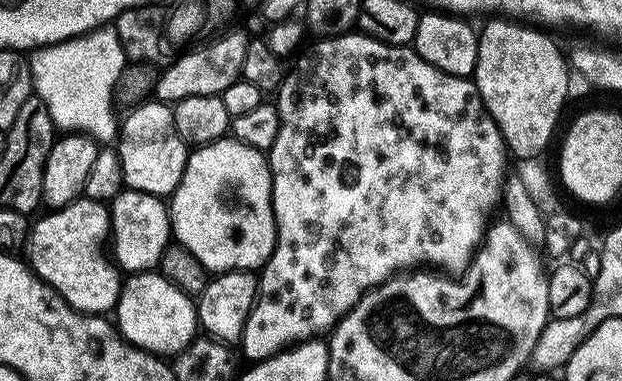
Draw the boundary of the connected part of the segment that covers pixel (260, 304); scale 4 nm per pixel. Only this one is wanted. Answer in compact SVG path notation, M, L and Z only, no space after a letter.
M340 32L319 41L323 42L317 43L288 72L287 79L279 86L279 127L277 138L273 140L269 151L271 203L275 213L275 251L258 271L255 303L237 343L238 349L243 349L244 356L248 358L246 361L251 364L264 362L266 358L272 358L274 354L286 350L294 343L322 335L319 334L322 330L330 331L344 314L353 309L357 300L361 300L364 292L381 285L386 278L404 268L440 262L441 265L448 266L443 268L455 272L464 264L470 263L489 225L487 213L500 197L504 180L503 164L508 155L503 133L485 108L479 89L471 78L453 76L433 68L433 64L425 61L411 46L390 46L362 32Z

